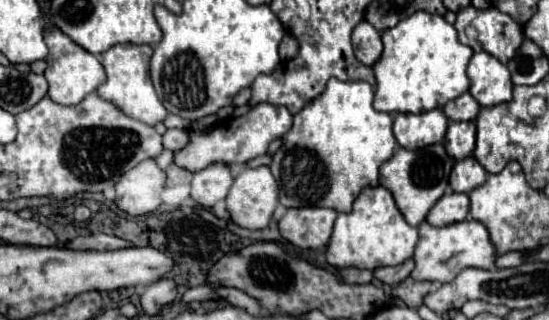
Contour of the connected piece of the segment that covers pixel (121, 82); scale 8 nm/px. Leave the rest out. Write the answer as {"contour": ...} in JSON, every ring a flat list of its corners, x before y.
{"contour":[[117,44,113,48,109,48,107,52,101,54,101,64,107,72,107,82,101,84,97,88,97,94,103,100,109,100,113,104,117,104,127,116,141,120,149,126,155,126,157,122,163,122,167,118,167,110,165,106,159,102,155,88,151,86,151,78,149,78,149,60,151,60,153,48,145,46,145,44]]}

